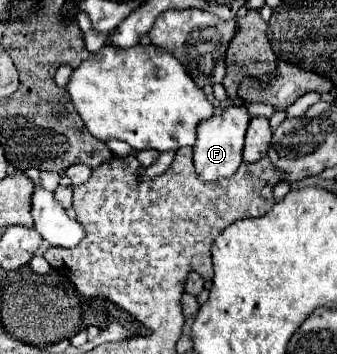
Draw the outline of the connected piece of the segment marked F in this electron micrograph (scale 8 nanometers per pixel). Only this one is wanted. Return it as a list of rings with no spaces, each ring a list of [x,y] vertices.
[[[244,103],[240,107],[230,105],[220,115],[214,115],[214,117],[206,119],[204,123],[200,123],[198,139],[196,139],[196,147],[194,147],[194,165],[196,165],[196,173],[200,179],[216,181],[216,179],[232,177],[236,173],[236,169],[242,163],[244,133],[246,133],[250,119],[252,119],[252,115],[248,113],[246,103]]]

